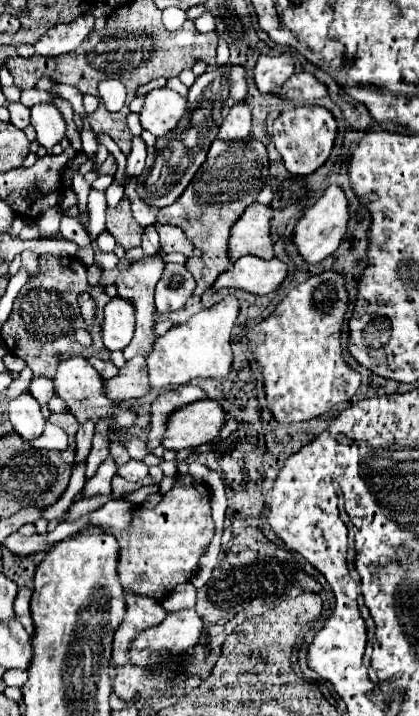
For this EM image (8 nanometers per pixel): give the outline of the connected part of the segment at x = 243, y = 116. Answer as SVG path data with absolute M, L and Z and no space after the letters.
M239 102L231 108L223 126L219 128L219 140L247 140L251 130L251 108L245 102Z

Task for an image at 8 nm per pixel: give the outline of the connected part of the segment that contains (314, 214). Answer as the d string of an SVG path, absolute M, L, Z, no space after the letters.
M329 186L325 194L299 218L291 234L291 242L297 248L297 254L305 260L305 264L317 264L339 248L343 236L347 234L347 220L349 220L349 208L343 190L339 186Z

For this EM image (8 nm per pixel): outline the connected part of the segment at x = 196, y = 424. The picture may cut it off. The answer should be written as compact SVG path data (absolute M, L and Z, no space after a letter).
M209 398L177 408L165 428L163 446L167 450L183 450L213 440L225 424L225 412L219 402Z

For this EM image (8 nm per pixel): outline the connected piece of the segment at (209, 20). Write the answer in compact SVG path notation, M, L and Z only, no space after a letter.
M203 12L197 20L195 20L195 26L199 32L213 32L215 30L215 18L207 12Z

